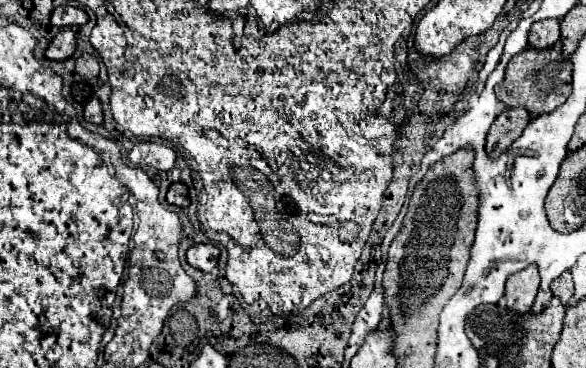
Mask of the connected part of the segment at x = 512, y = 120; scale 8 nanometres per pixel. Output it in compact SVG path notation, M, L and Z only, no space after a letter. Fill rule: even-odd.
M506 108L490 126L486 138L486 154L490 158L498 158L526 128L530 122L530 114L524 108Z

